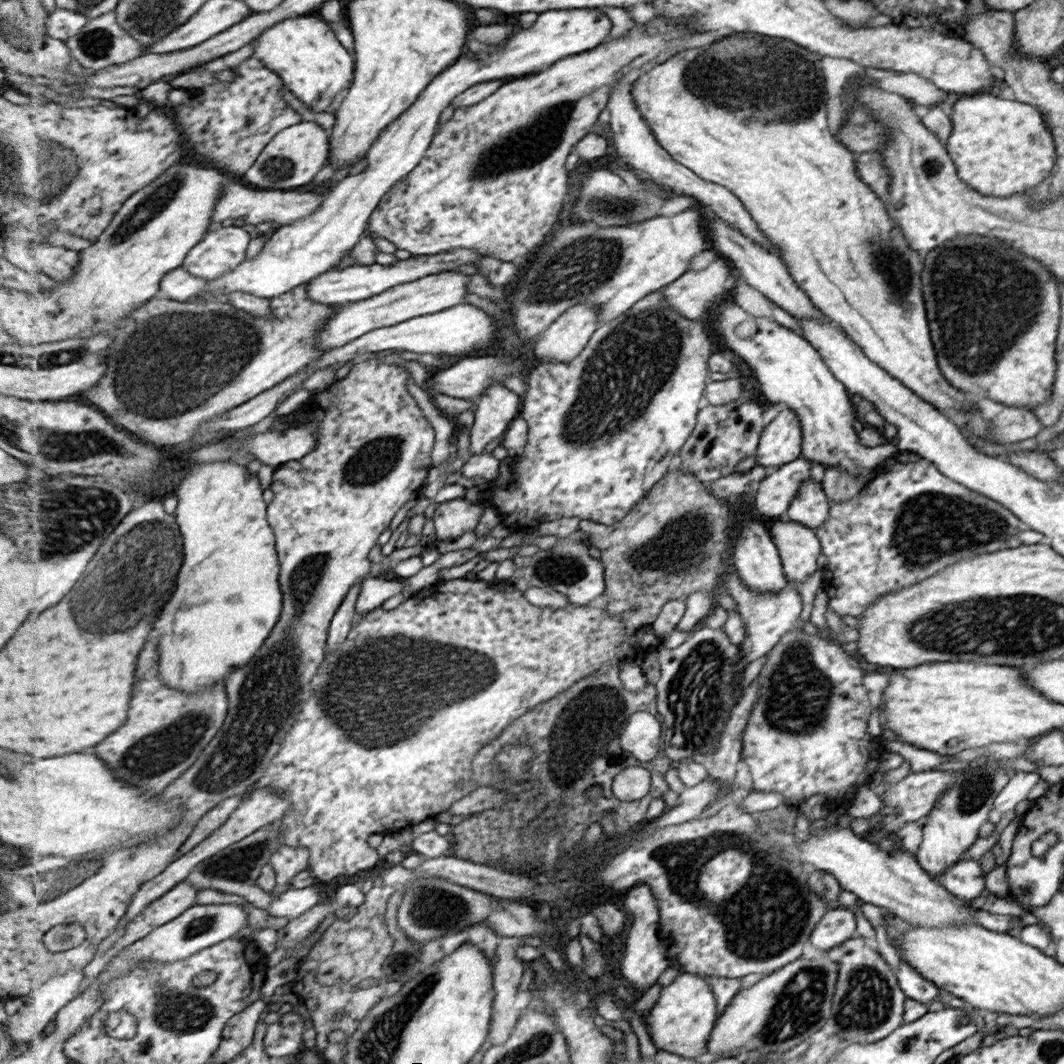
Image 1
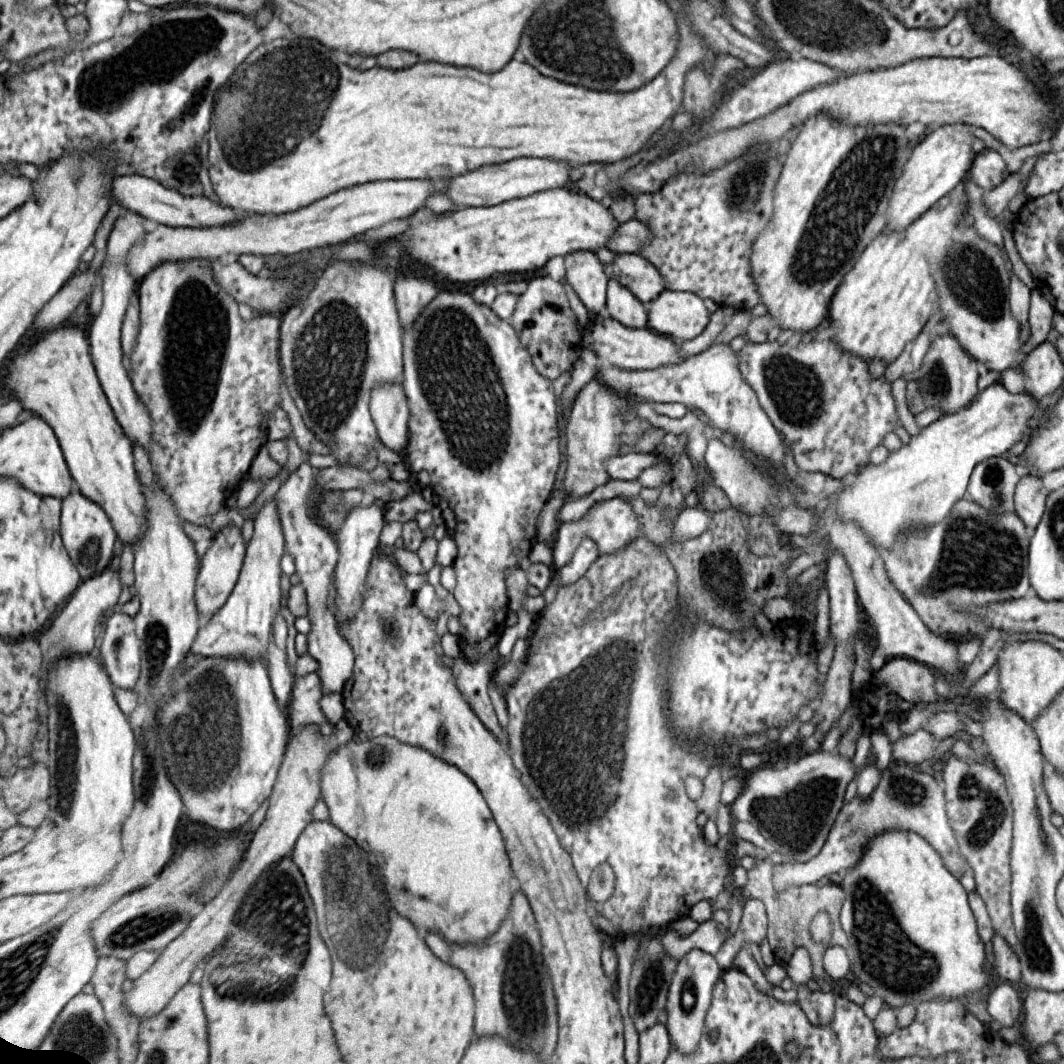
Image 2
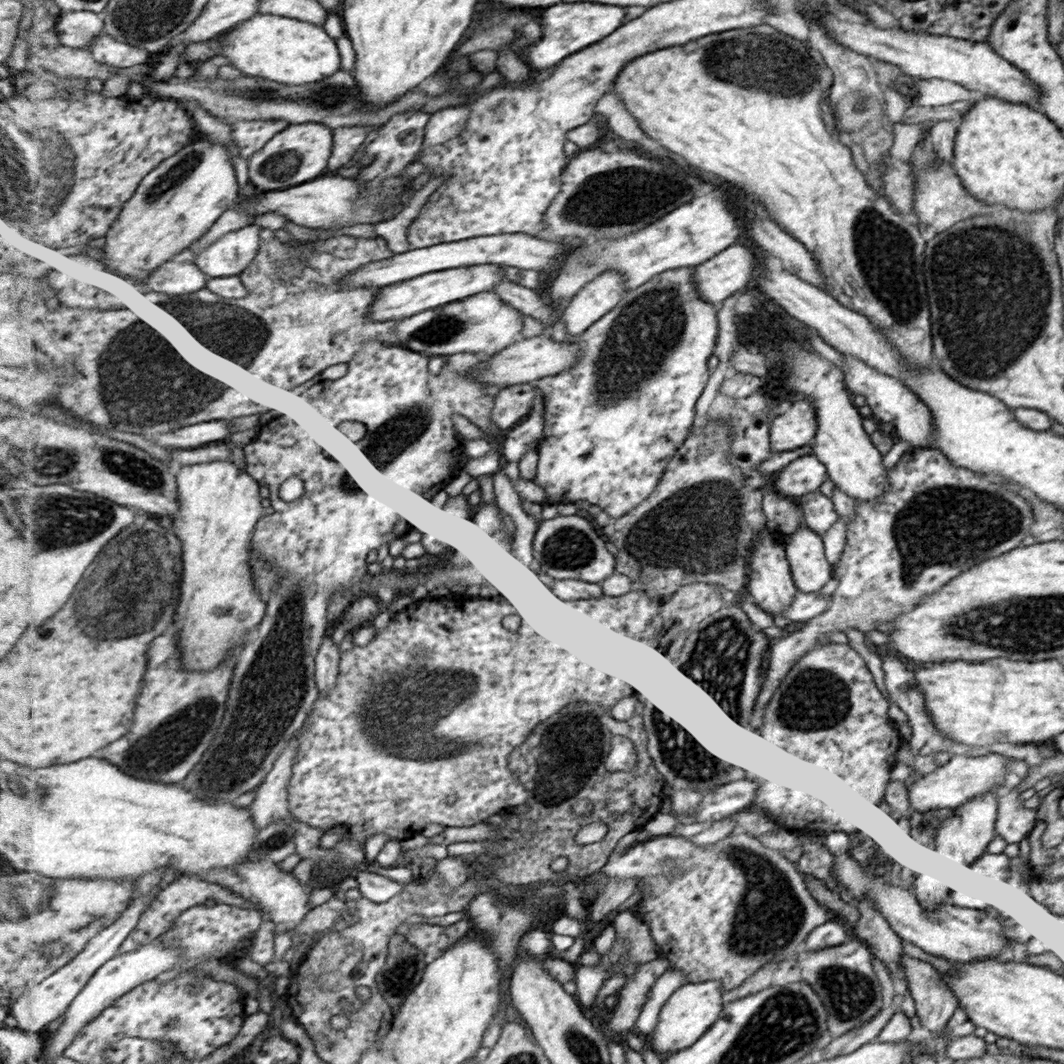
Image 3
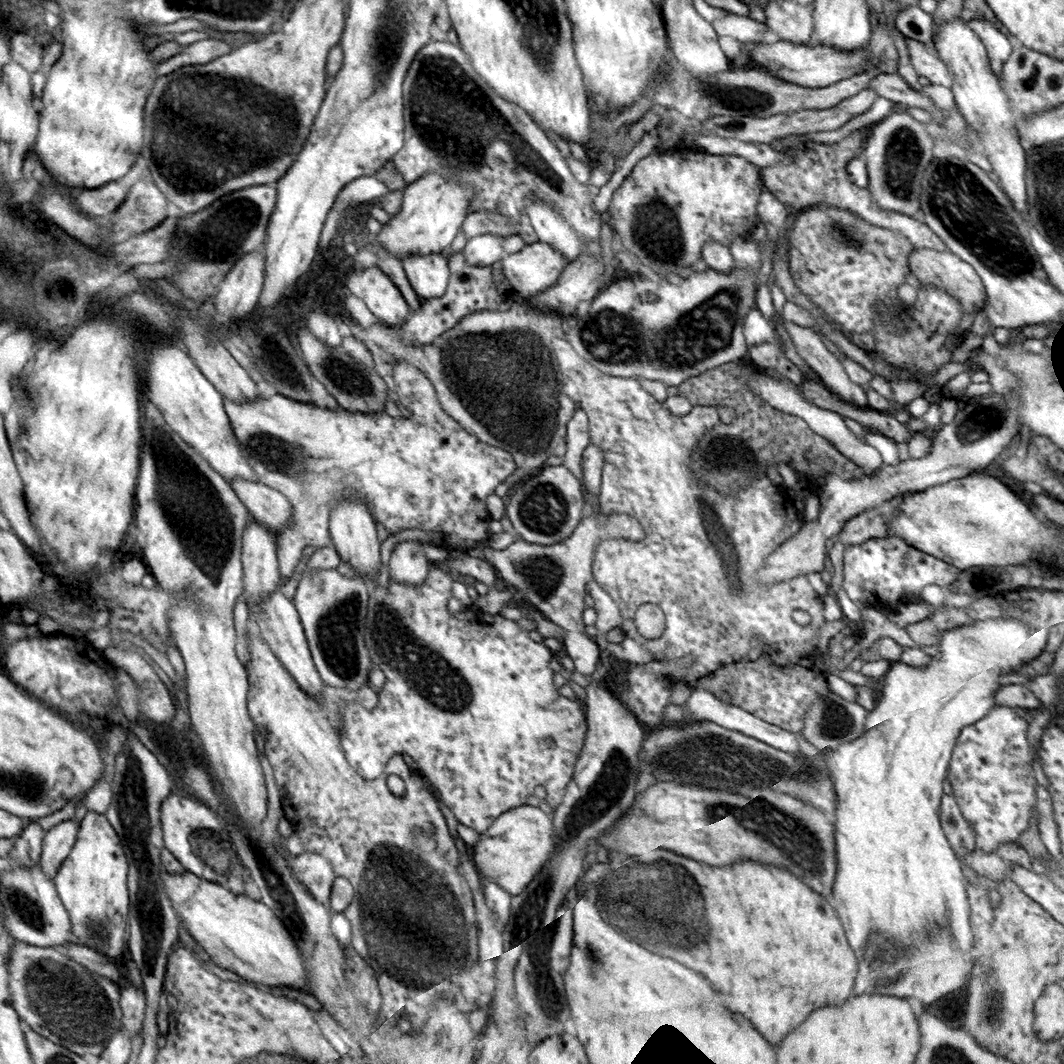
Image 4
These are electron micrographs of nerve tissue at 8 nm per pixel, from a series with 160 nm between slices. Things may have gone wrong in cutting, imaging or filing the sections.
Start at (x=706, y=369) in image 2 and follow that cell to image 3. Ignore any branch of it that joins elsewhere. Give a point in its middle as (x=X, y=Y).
(x=807, y=607)

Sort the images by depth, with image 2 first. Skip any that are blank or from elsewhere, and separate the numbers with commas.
2, 1, 3, 4

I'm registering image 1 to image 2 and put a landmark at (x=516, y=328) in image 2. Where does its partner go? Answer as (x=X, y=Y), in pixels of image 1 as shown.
(x=696, y=409)

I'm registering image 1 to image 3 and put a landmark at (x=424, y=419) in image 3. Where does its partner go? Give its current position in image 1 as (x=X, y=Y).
(x=418, y=427)

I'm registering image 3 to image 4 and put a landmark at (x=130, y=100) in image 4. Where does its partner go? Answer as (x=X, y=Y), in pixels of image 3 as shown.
(x=1035, y=215)

